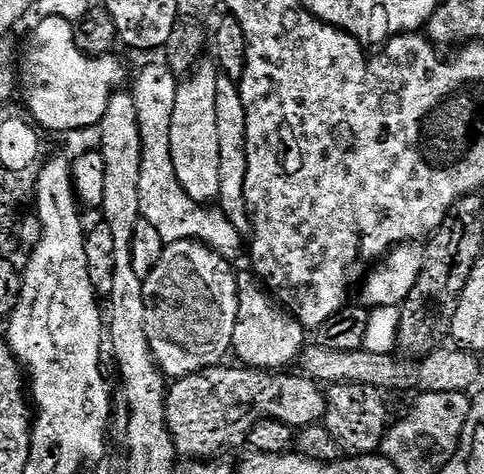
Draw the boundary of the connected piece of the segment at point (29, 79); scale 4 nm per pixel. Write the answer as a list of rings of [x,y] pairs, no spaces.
[[[43,17],[31,35],[31,48],[21,55],[21,99],[30,118],[44,132],[98,128],[105,109],[127,77],[114,54],[87,55],[75,44],[72,20]]]

